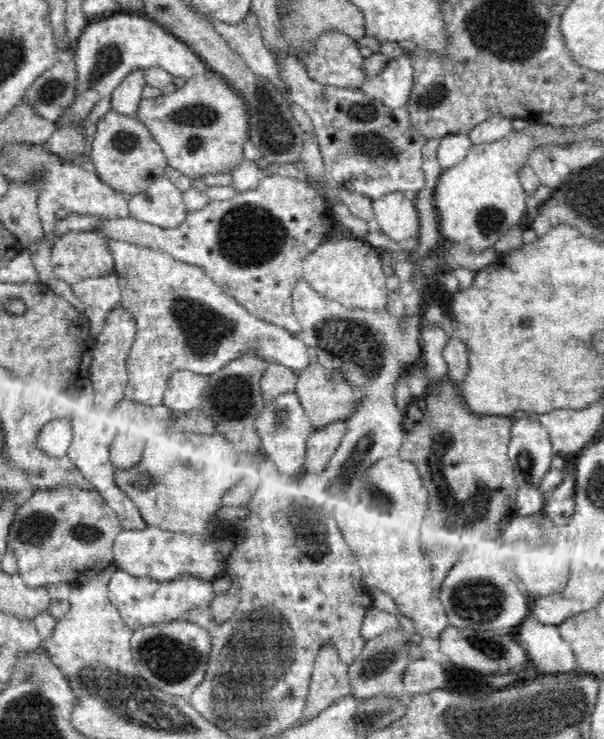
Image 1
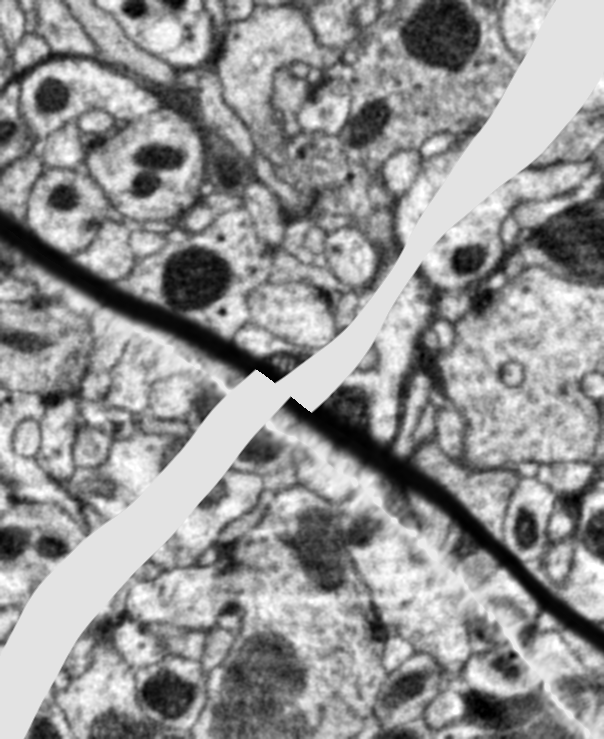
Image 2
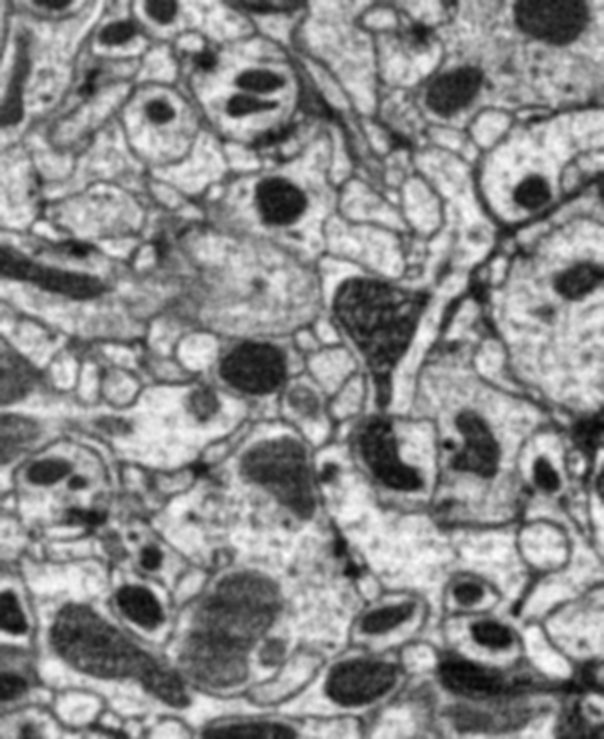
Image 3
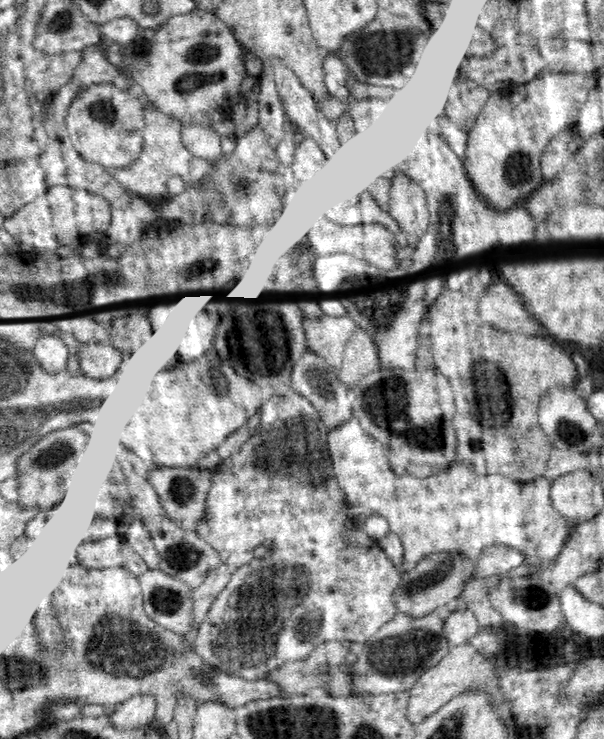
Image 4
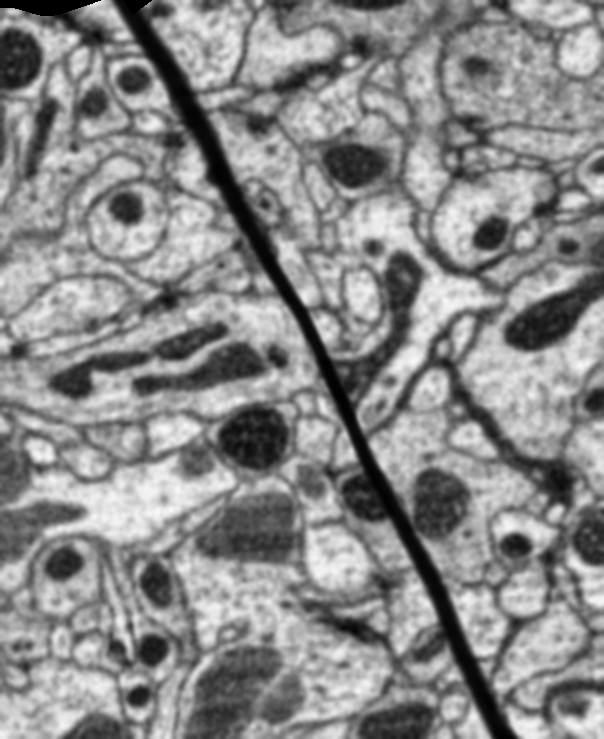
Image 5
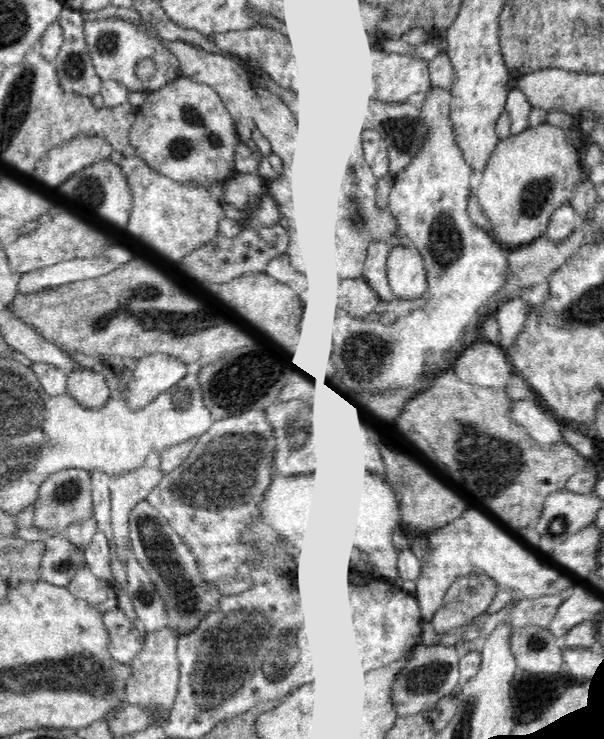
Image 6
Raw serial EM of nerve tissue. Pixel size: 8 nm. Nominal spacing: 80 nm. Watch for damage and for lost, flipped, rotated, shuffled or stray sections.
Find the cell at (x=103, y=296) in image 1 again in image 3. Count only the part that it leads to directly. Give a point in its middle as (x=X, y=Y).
(x=124, y=248)

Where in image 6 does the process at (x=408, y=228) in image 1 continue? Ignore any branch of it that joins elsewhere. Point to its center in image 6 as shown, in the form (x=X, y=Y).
(x=406, y=273)

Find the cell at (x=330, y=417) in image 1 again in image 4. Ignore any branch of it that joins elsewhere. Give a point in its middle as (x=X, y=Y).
(x=326, y=338)

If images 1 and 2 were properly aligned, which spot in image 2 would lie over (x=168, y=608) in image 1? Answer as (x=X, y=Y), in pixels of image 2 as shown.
(x=173, y=646)

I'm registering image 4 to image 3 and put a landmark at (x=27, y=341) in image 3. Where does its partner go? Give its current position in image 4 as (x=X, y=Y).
(x=9, y=336)

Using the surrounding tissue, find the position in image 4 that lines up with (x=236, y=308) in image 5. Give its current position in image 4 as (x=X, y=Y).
(x=228, y=239)

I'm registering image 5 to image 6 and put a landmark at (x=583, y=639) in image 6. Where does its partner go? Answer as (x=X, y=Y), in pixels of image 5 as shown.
(x=528, y=705)

